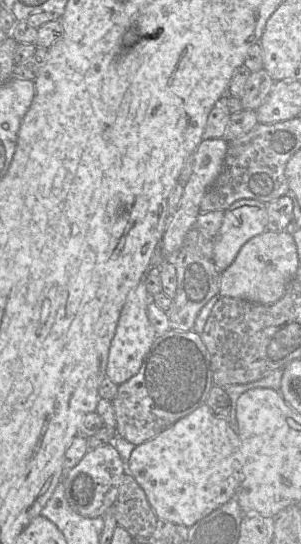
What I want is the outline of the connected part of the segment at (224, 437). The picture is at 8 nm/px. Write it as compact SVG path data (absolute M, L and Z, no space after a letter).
M204 403L154 438L135 446L128 461L128 472L143 489L159 518L190 528L237 494L242 479L240 439L228 420L216 416Z

